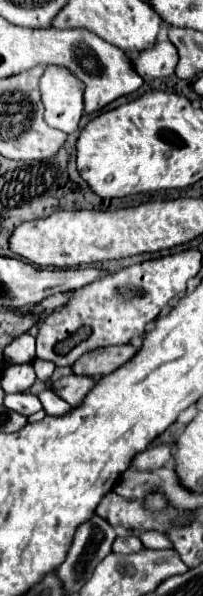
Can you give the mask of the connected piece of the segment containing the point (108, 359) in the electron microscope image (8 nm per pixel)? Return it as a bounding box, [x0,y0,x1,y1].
[72,344,136,378]

